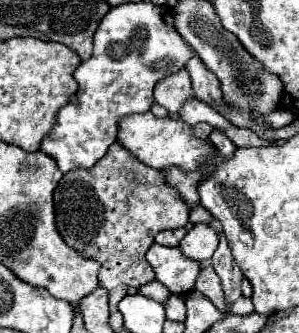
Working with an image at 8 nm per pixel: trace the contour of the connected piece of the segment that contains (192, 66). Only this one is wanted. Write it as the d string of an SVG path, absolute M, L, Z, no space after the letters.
M197 54L189 58L189 62L185 64L185 70L191 76L193 90L197 92L199 100L207 102L209 106L225 106L225 102L221 100L221 86L217 82L217 76L213 76L213 72L205 68L205 64Z

